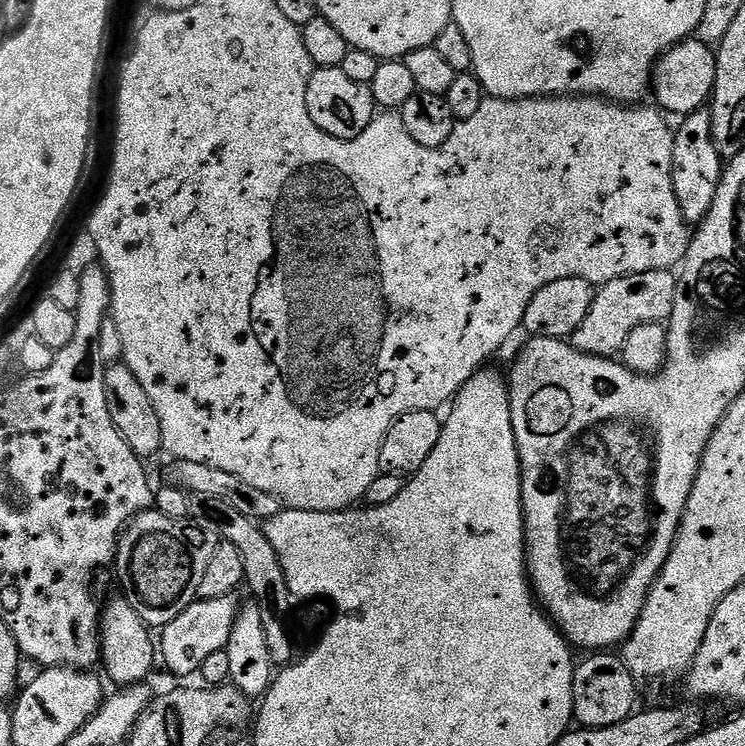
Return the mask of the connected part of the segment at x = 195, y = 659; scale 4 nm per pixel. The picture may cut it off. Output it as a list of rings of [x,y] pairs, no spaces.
[[[233,594],[209,600],[197,598],[186,610],[182,610],[182,614],[178,614],[178,618],[164,625],[158,636],[158,656],[162,664],[176,676],[195,677],[202,662],[206,662],[210,654],[225,651],[228,647],[230,630],[242,607],[242,600],[238,597],[239,595]]]

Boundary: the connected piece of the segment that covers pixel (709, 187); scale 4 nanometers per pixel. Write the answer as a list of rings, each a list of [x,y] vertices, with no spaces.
[[[701,110],[685,116],[679,124],[674,132],[674,162],[672,163],[674,198],[678,198],[684,223],[689,226],[699,226],[712,208],[714,194],[718,194],[720,177],[724,175],[726,164],[714,146],[711,111]]]

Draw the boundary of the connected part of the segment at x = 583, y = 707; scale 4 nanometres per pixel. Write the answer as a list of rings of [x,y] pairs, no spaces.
[[[596,652],[575,667],[573,719],[583,728],[601,729],[622,722],[637,709],[638,682],[623,659],[612,652]]]

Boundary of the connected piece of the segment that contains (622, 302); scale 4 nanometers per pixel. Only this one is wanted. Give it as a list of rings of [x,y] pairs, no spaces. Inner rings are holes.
[[[646,270],[642,274],[614,278],[614,282],[599,285],[590,314],[582,318],[582,326],[578,326],[570,338],[572,347],[591,356],[619,357],[627,338],[638,326],[664,324],[672,317],[677,279],[677,273],[672,270]]]

